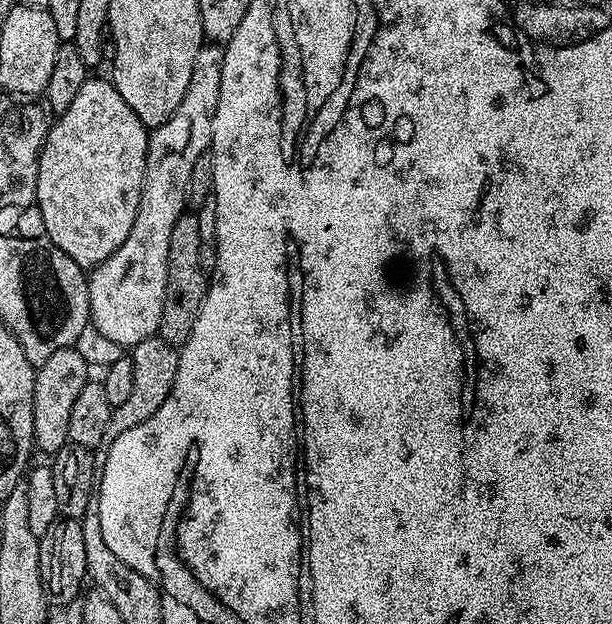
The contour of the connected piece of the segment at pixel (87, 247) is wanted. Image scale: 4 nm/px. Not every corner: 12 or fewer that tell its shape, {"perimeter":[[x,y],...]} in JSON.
{"perimeter":[[84,80],[40,149],[35,207],[79,268],[134,226],[149,129]]}

